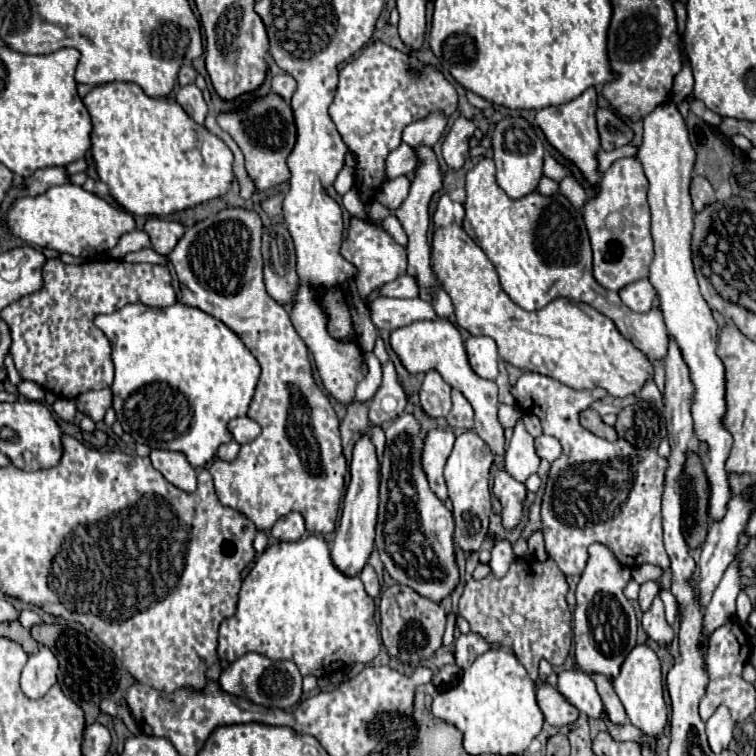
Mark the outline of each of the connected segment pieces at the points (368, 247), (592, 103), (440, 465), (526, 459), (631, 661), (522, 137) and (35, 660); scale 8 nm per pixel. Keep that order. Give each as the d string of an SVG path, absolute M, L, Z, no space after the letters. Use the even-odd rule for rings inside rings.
M355 216L349 222L347 238L341 244L341 256L345 260L349 260L357 268L355 284L357 284L360 298L365 303L368 303L366 297L369 292L377 290L385 282L395 280L401 274L405 274L405 268L407 268L407 252L405 252L405 248L401 244L397 244L393 240L393 236L387 230L383 230L381 226L377 226L373 222L367 222L367 220L361 220L361 218L355 218Z
M587 88L579 98L565 102L561 106L547 106L541 108L535 116L537 124L545 132L549 144L553 144L559 152L563 152L583 174L591 184L597 184L597 160L595 152L599 148L599 136L595 113L597 110L597 92L595 88Z
M431 430L425 436L425 448L423 448L423 470L427 474L431 490L445 502L447 500L447 484L443 478L445 460L449 458L449 452L453 450L455 434L453 430Z
M517 420L513 438L511 438L507 454L505 454L505 470L517 482L525 482L531 474L537 472L537 468L539 468L539 456L535 454L533 438L525 430L523 422Z
M637 644L625 658L621 672L613 678L611 684L613 684L619 700L623 702L631 724L635 724L643 732L659 738L665 728L665 722L667 722L667 706L663 700L663 678L661 678L661 666L659 666L657 654L647 644Z
M503 118L497 122L493 132L493 160L497 164L497 184L507 192L507 196L521 200L521 196L537 190L543 176L545 154L543 142L537 138L533 126L525 118Z
M45 646L39 648L37 654L29 656L29 660L27 660L27 664L25 664L23 672L21 672L21 690L23 690L23 694L27 698L31 698L31 700L35 700L37 696L45 696L49 692L49 688L57 684L57 670L59 670L59 662L53 656L53 652L49 648L45 648Z

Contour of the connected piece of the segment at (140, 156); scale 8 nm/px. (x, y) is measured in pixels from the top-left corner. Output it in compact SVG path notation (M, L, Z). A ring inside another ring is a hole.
M109 82L95 86L85 96L91 114L91 156L101 182L109 186L113 200L135 216L167 216L201 202L223 196L233 182L233 154L205 126L195 124L177 102L147 96L137 84Z

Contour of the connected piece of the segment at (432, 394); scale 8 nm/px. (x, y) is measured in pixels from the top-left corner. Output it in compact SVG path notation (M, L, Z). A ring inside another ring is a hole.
M427 372L419 390L419 402L427 416L445 418L451 410L451 386L441 378L439 372Z

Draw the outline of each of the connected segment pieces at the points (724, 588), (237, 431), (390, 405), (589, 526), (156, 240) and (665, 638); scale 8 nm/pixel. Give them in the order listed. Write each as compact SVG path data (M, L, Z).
M735 558L727 568L727 572L723 574L717 590L713 592L711 602L705 608L705 618L703 618L705 636L709 636L715 628L719 628L721 624L725 624L735 616L735 598L739 592L741 592L741 584L739 584L739 568Z
M241 416L241 418L233 418L229 422L229 430L233 434L233 438L239 442L239 444L247 444L251 440L255 440L259 434L261 434L261 426L251 420L249 416Z
M387 362L383 368L383 382L379 390L375 392L371 406L369 406L369 420L373 424L373 444L379 452L379 460L381 460L381 452L385 446L385 434L383 434L381 424L397 418L401 412L404 412L405 404L407 404L407 396L397 380L395 366Z
M525 372L513 386L513 396L521 406L521 410L527 413L533 412L541 420L543 434L555 436L563 446L561 456L555 462L551 462L549 482L545 484L541 504L545 548L547 554L557 562L561 572L579 576L587 562L587 546L593 542L607 544L615 552L619 562L627 568L635 568L641 564L655 564L667 570L669 558L663 548L663 528L661 528L661 492L667 460L661 458L655 450L637 450L629 446L623 438L615 442L597 438L579 424L579 412L587 409L596 400L605 398L607 392L603 392L601 388L573 390L553 378Z
M149 218L145 222L145 232L151 238L153 250L157 254L169 254L175 244L179 242L179 238L185 232L185 226L181 222L167 222L161 218Z
M655 598L649 612L643 614L643 628L647 636L662 647L667 647L674 639L673 628L667 624L665 612L663 612L663 602L661 598Z

